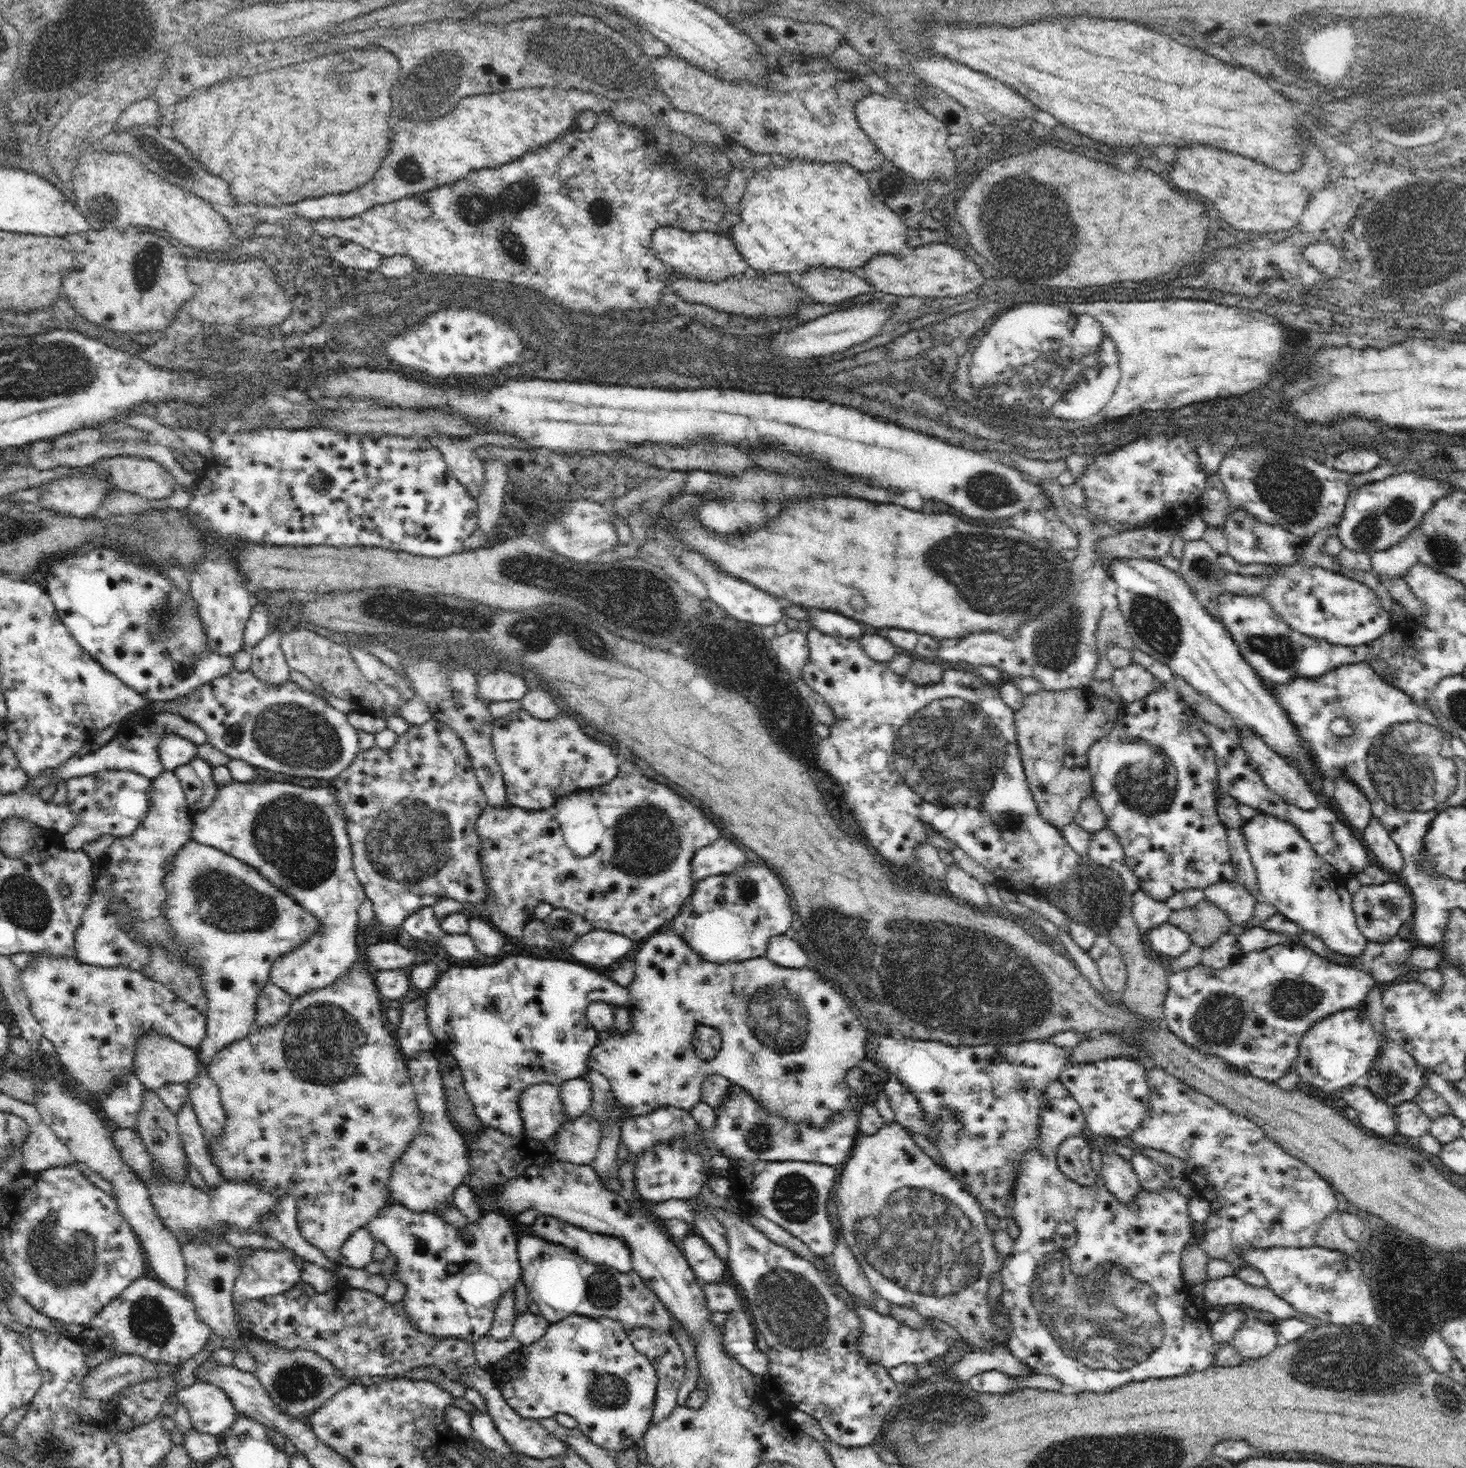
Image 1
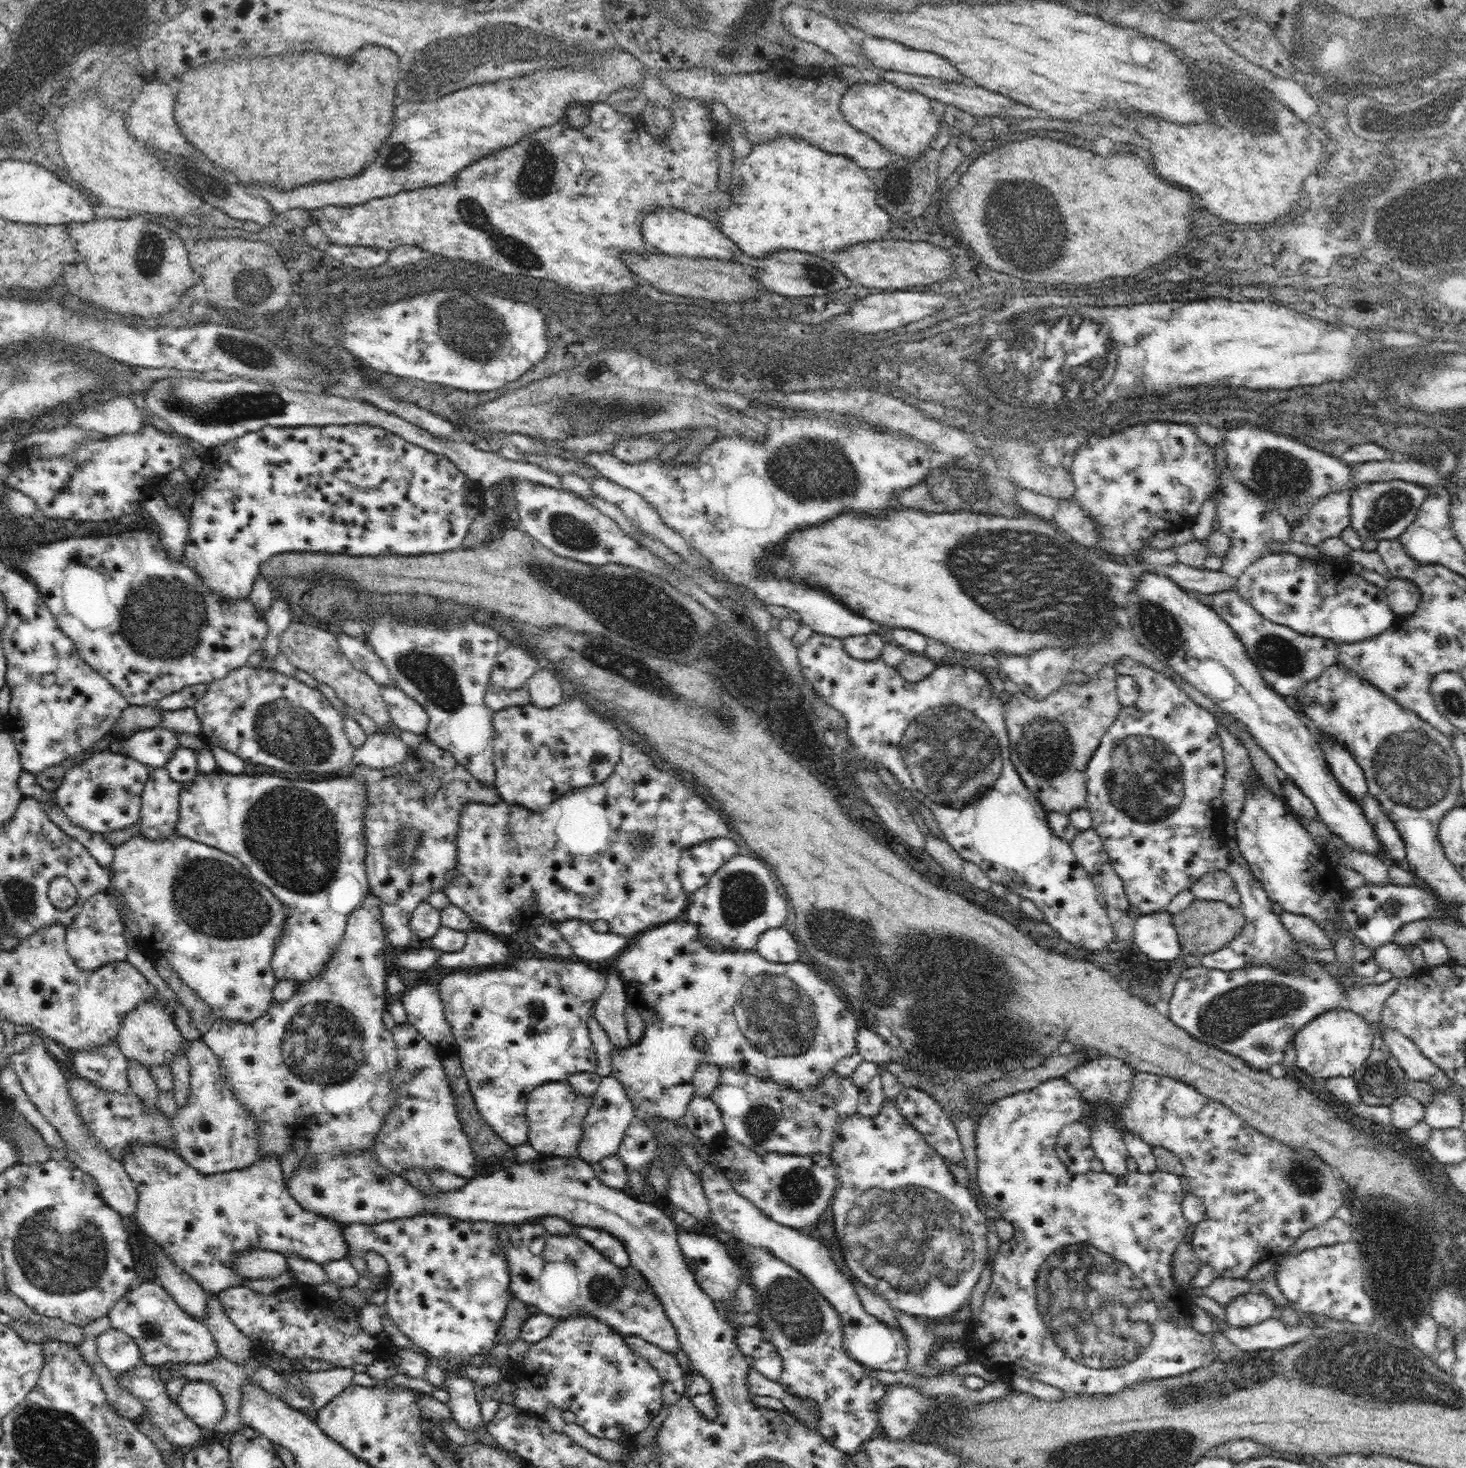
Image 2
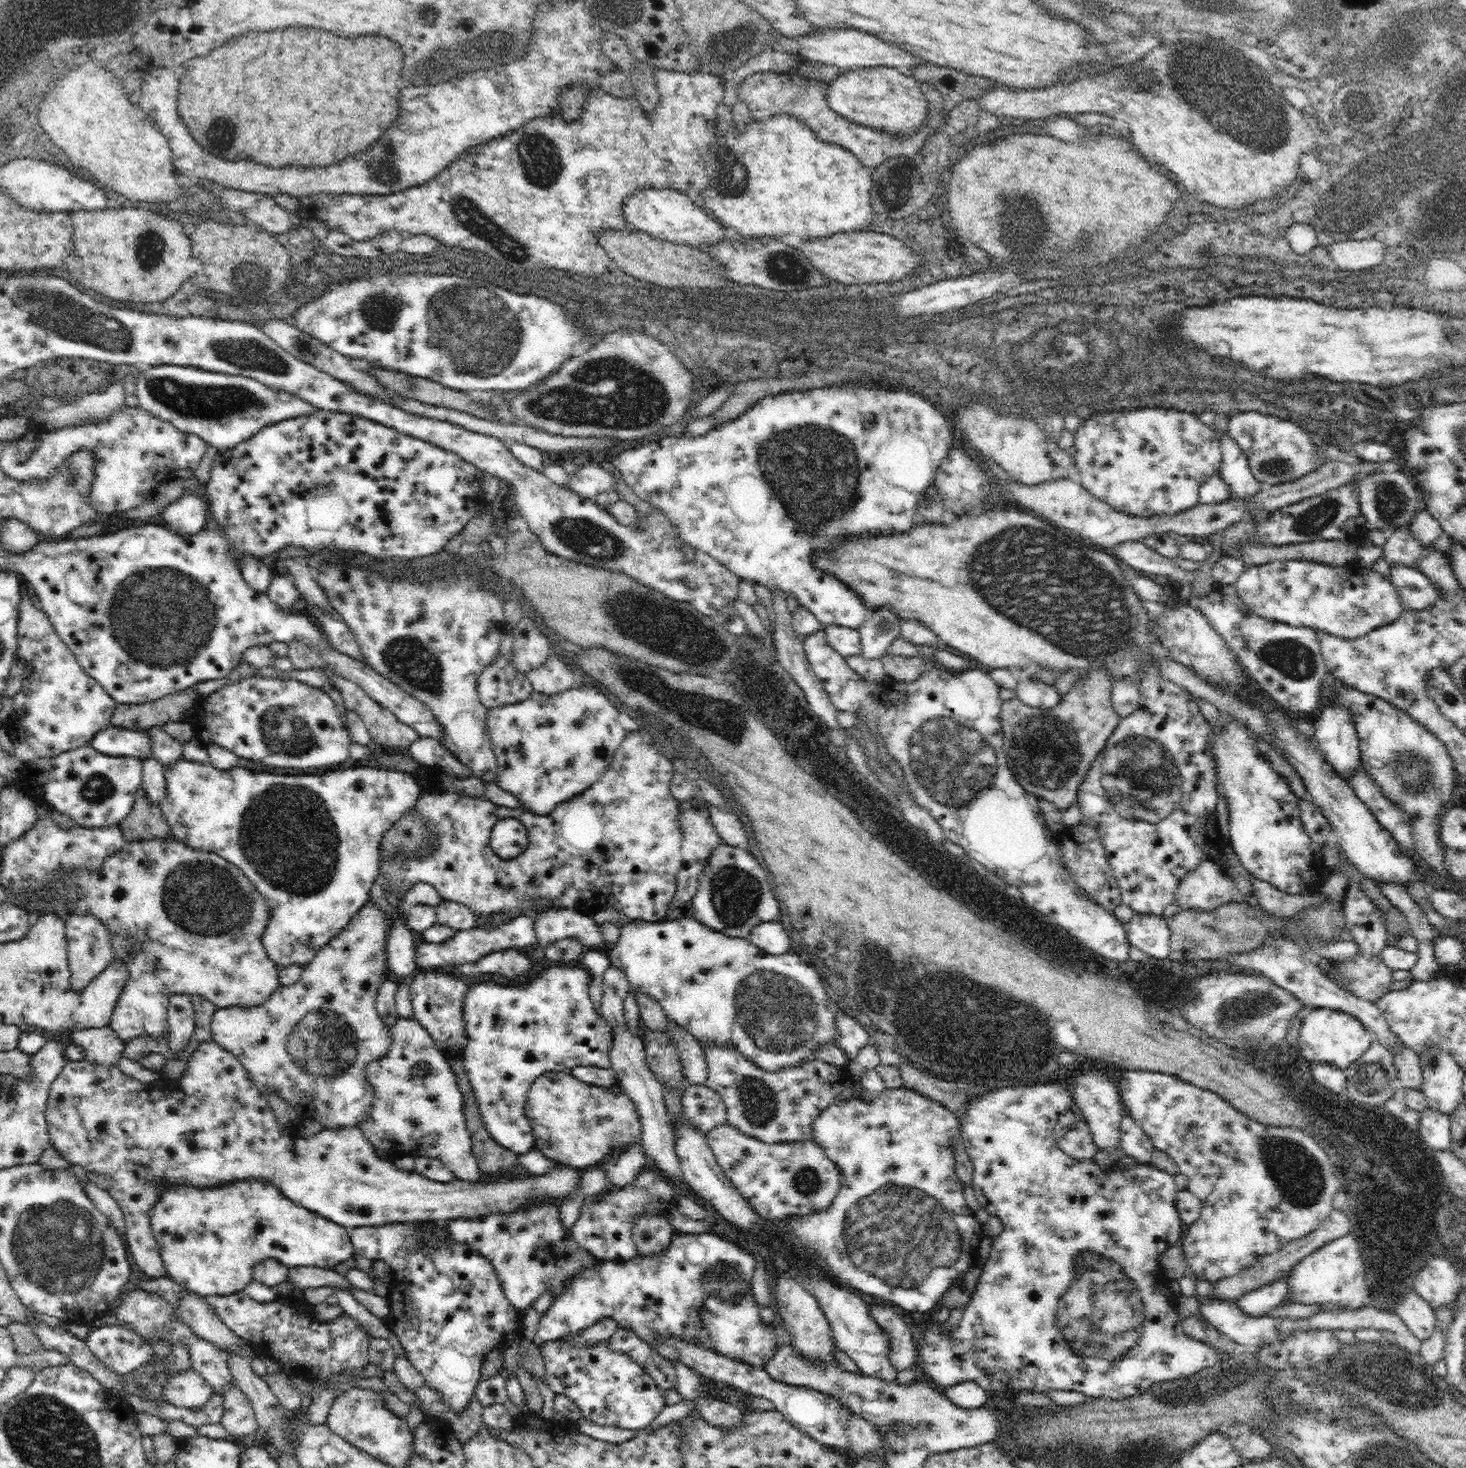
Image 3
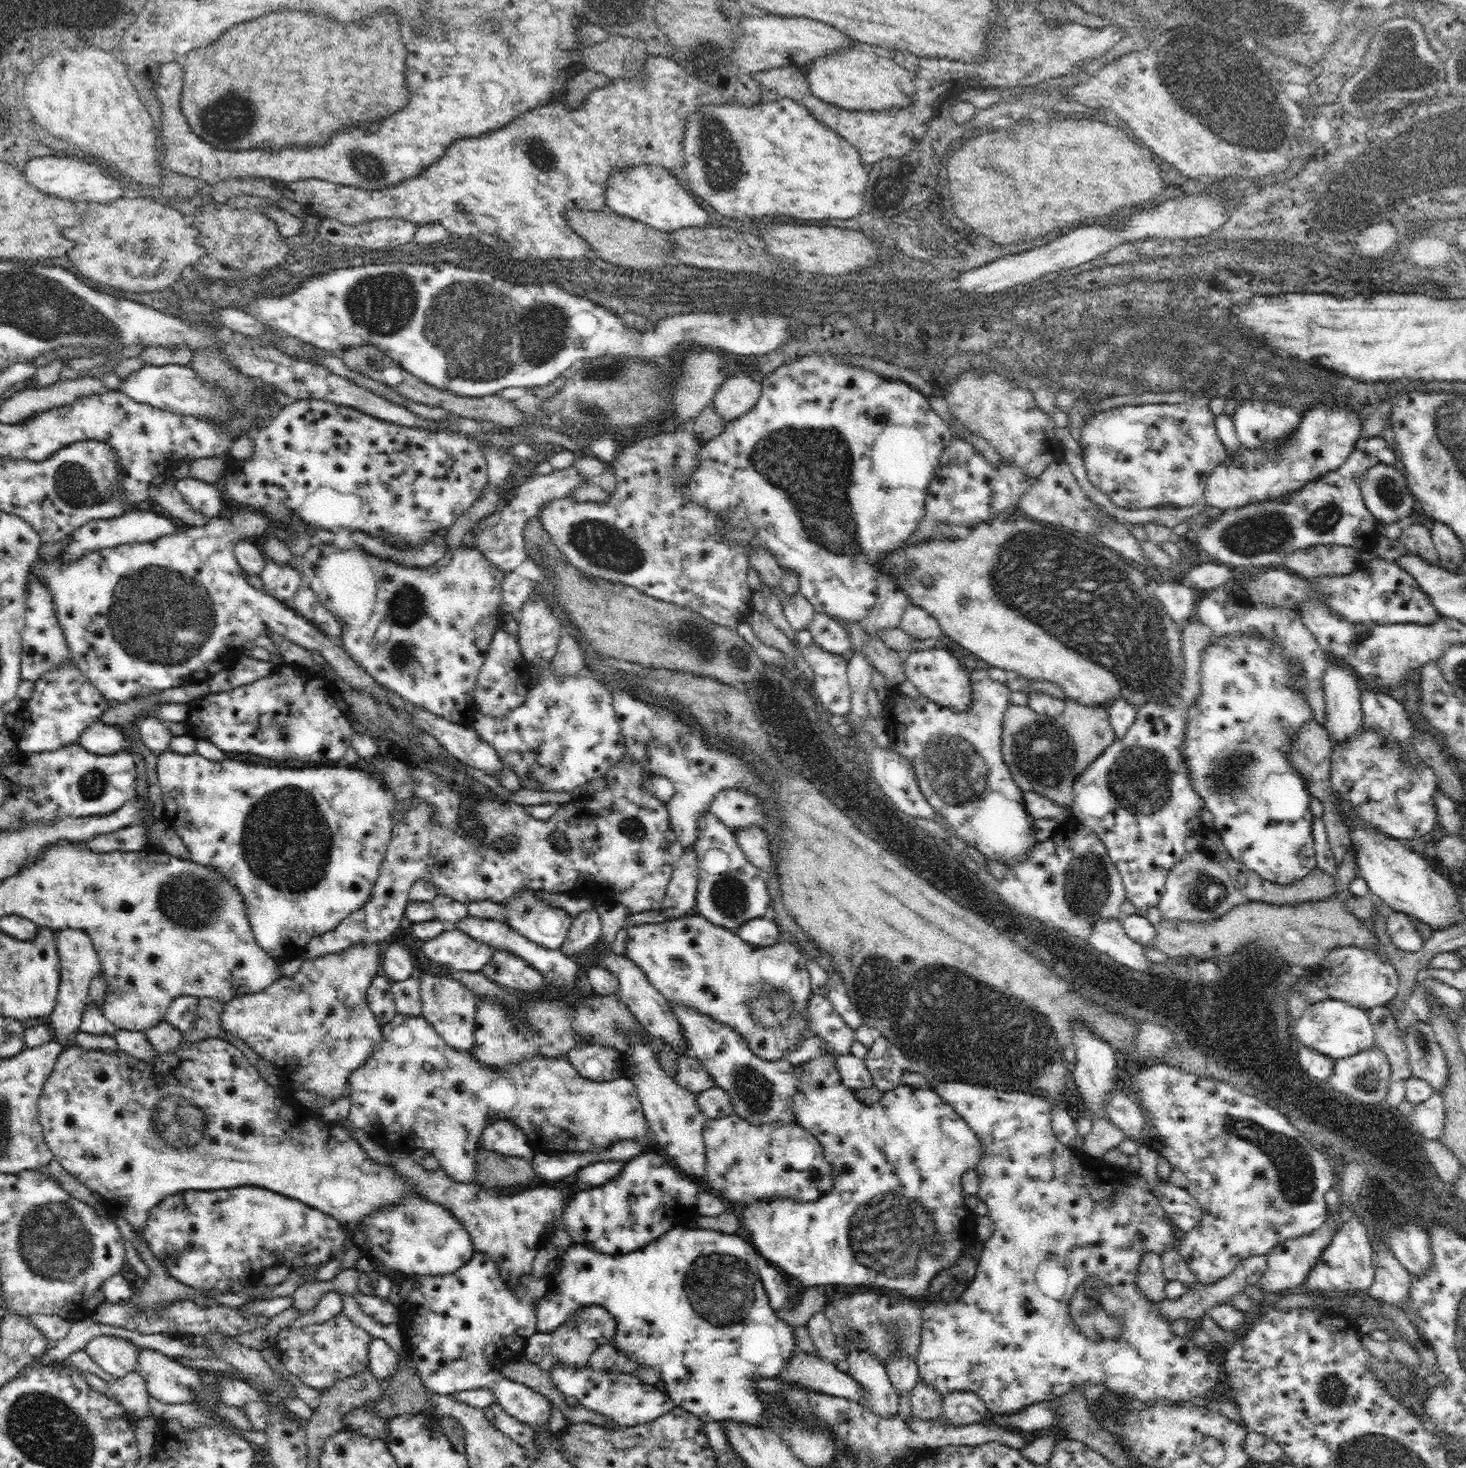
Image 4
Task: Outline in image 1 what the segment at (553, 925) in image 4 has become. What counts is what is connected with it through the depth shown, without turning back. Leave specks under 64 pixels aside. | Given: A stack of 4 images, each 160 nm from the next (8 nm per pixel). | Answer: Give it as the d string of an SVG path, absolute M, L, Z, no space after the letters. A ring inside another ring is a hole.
M592 929L574 941L570 952L576 960L596 966L608 966L610 962L617 964L623 960L623 956L632 950L632 946L634 941L627 936L602 929Z

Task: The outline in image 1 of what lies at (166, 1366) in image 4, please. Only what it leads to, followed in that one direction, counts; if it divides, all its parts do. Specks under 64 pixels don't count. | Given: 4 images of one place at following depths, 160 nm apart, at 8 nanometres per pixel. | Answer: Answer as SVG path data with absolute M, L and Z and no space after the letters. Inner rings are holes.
M197 1379L191 1386L176 1390L174 1396L188 1409L191 1423L199 1433L224 1435L236 1418L234 1403L225 1391L210 1382Z

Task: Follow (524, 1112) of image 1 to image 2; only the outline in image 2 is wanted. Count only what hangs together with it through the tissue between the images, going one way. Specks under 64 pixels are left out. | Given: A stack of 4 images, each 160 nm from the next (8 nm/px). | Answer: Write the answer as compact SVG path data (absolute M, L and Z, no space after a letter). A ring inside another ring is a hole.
M568 1081L544 1083L527 1096L526 1117L529 1125L528 1142L541 1156L578 1157L578 1144L582 1140L583 1123L595 1097L576 1095Z

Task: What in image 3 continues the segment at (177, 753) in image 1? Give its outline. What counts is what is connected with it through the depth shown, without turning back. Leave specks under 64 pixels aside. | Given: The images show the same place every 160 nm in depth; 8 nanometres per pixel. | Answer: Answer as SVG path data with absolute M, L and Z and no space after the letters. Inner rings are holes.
M112 723L94 735L91 745L108 756L134 756L144 760L151 755L146 732L128 730Z

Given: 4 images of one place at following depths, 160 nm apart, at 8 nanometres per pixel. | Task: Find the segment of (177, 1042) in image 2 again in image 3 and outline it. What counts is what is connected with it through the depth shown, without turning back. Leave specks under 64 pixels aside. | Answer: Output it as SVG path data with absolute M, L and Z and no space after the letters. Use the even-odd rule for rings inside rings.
M136 840L136 842L128 841L122 850L118 850L116 854L108 856L106 860L97 869L76 869L68 871L67 878L73 886L73 895L67 904L68 914L93 914L108 929L112 950L114 951L114 959L121 960L128 969L129 977L126 982L126 988L122 990L110 1027L116 1032L116 1035L126 1044L134 1037L150 1036L154 1038L166 1037L169 1034L169 1025L167 1022L167 1010L170 996L174 994L185 993L190 996L196 994L215 1004L217 1009L230 1008L232 1006L242 1006L243 1008L252 1008L252 1006L260 1006L264 1004L272 992L275 992L279 982L279 969L276 963L270 959L268 953L262 944L262 935L268 922L269 912L266 899L256 890L256 887L246 878L246 875L231 862L215 852L206 852L205 850L196 850L187 846L180 840Z

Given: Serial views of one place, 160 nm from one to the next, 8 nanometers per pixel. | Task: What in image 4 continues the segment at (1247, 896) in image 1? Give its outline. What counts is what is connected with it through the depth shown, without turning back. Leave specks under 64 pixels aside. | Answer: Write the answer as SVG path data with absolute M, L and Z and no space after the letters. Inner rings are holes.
M1194 850L1169 870L1157 907L1163 918L1185 920L1186 922L1212 922L1245 902L1243 894L1236 889L1236 883L1222 864L1212 858L1205 850Z

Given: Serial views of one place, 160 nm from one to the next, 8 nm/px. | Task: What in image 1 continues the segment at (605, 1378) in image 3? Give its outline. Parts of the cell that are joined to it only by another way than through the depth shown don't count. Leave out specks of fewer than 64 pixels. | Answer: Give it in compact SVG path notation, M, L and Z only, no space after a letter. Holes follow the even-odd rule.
M572 1314L563 1318L558 1323L551 1323L550 1328L544 1337L532 1342L528 1346L521 1346L516 1351L510 1352L504 1358L495 1363L496 1374L494 1374L495 1386L497 1386L502 1393L506 1402L516 1411L516 1414L527 1419L550 1418L564 1412L569 1414L578 1422L580 1430L588 1435L588 1438L595 1442L598 1446L604 1449L620 1451L642 1443L642 1438L648 1427L650 1420L652 1420L652 1410L654 1410L654 1398L656 1396L657 1376L656 1369L652 1366L650 1359L646 1355L638 1352L632 1341L629 1339L629 1333L624 1330L622 1323L619 1320L614 1320L609 1316L600 1316L598 1319L584 1315Z

